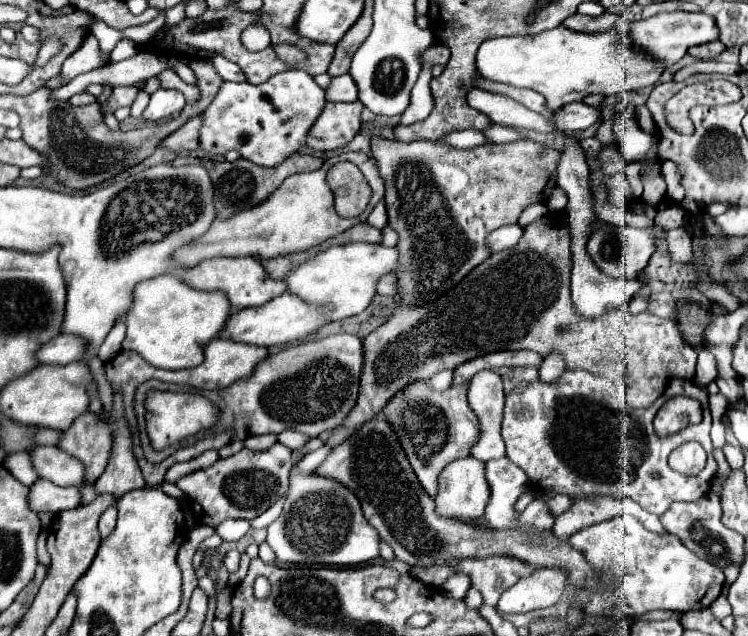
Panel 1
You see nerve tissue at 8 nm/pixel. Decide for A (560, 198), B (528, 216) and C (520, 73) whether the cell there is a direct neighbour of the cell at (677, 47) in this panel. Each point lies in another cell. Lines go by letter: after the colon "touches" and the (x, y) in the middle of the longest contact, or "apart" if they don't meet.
A: apart
B: apart
C: touches (644, 51)

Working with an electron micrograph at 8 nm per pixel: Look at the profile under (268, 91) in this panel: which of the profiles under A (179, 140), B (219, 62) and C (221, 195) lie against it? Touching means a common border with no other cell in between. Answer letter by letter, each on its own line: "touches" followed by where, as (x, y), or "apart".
A: touches (199, 130)
B: touches (235, 81)
C: touches (266, 165)

